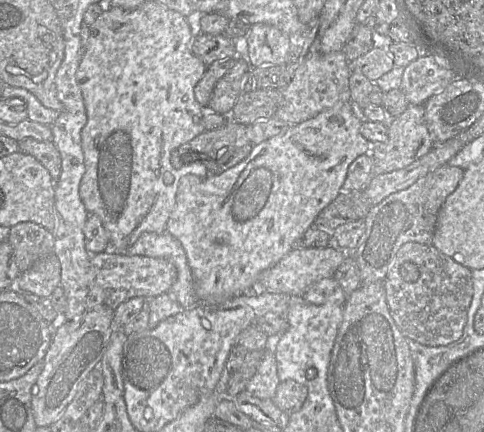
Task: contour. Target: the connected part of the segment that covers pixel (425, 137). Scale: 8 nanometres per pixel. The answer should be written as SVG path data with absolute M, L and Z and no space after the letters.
M409 105L401 115L390 119L387 125L388 140L372 143L370 154L373 158L373 175L405 168L432 150L434 141L427 128L424 115L424 105Z

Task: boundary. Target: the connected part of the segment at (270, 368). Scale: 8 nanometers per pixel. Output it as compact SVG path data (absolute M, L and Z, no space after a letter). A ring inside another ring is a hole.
M268 347L263 351L263 357L256 373L247 383L246 391L251 396L271 400L279 383L276 360L272 349Z

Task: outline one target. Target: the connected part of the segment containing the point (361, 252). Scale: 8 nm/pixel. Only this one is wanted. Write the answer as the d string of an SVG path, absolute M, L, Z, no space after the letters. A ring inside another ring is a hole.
M445 164L445 165L437 168L436 170L428 173L427 175L419 178L414 184L412 184L407 189L395 192L395 193L389 195L387 198L385 198L379 204L371 207L368 214L364 218L365 232L364 232L363 236L361 237L358 246L356 247L356 249L353 252L347 252L348 254L352 254L358 263L358 266L360 269L361 285L369 285L374 282L384 282L387 272L389 270L389 267L390 267L391 263L393 262L397 251L403 244L405 244L407 242L418 242L418 243L426 244L426 245L432 244L434 232L435 232L435 228L436 228L436 223L438 220L439 210L440 210L441 206L443 205L444 201L446 200L446 198L456 190L460 181L463 178L463 175L464 175L464 169L462 169L460 167L450 166L448 164Z

